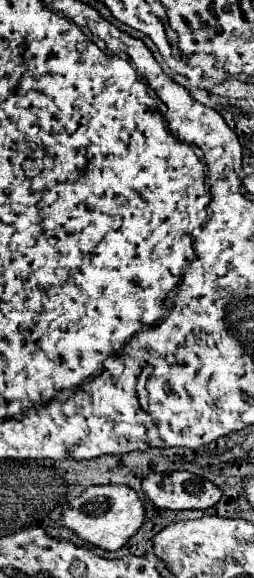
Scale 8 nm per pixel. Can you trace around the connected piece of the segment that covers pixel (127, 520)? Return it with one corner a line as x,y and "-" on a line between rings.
91,485
79,497
69,501
61,515
61,521
67,529
71,529
83,541
105,551
117,551
123,547
129,537
143,525
143,519
145,509
139,495
125,485

